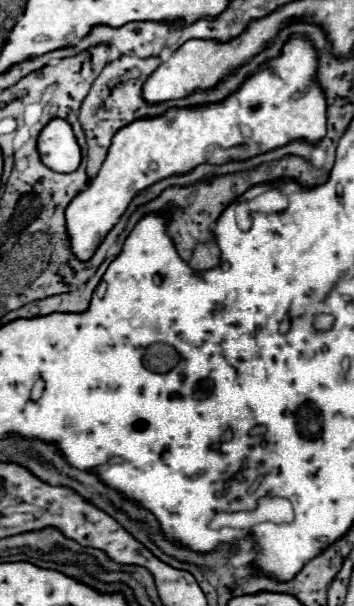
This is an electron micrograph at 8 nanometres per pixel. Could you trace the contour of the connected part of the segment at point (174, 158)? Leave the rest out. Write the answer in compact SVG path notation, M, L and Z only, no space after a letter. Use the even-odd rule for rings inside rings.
M296 34L284 44L284 50L276 60L264 66L258 74L250 76L222 104L206 108L170 108L164 116L134 120L132 124L120 128L112 138L112 146L98 176L66 208L66 232L70 236L70 248L74 256L78 256L78 260L82 262L90 260L98 244L106 238L106 234L126 212L132 198L164 178L186 174L200 164L222 166L226 162L244 162L296 140L304 140L310 144L320 142L326 136L326 98L314 74L316 50L306 36Z

